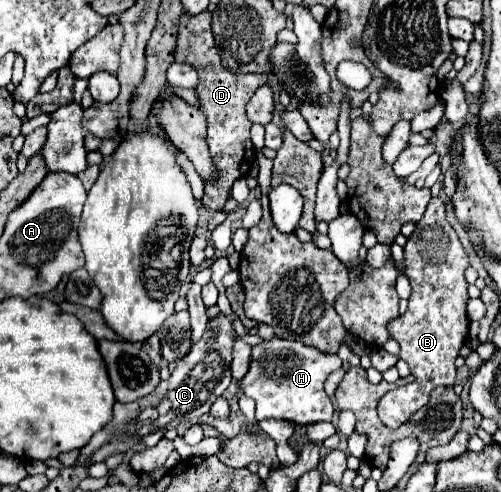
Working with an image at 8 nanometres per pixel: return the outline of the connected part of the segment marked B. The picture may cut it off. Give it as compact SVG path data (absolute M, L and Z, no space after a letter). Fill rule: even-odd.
M437 196L429 202L423 220L417 224L405 246L405 276L413 286L409 308L403 316L397 316L387 324L391 338L401 346L399 356L409 364L411 374L415 376L413 384L395 388L381 398L379 418L389 428L399 428L419 408L423 408L429 402L433 388L455 384L455 358L459 356L459 348L465 344L469 332L467 266L469 256L445 218L445 202Z

